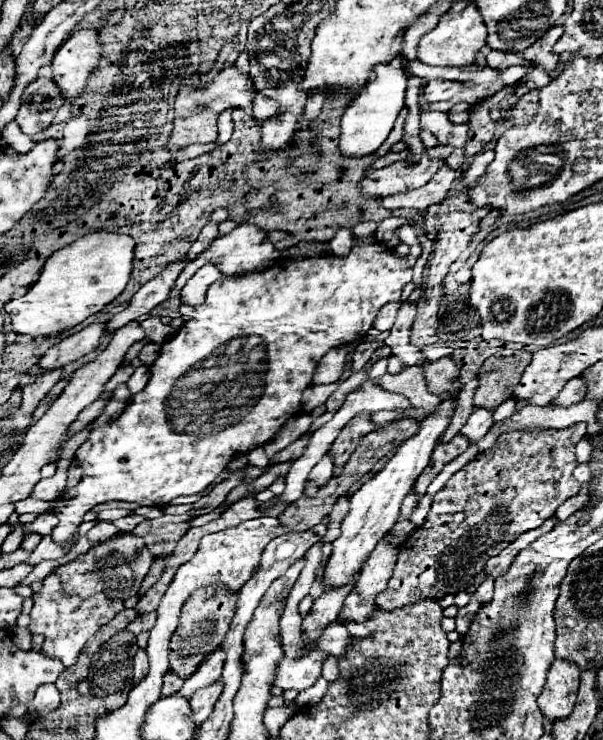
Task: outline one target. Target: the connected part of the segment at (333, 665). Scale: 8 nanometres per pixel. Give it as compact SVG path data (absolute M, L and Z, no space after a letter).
M328 657L326 665L322 665L322 677L326 681L334 681L338 677L338 659L336 657Z

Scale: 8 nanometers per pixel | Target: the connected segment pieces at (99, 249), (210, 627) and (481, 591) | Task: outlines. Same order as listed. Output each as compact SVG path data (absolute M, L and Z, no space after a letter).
M108 231L84 235L74 243L66 245L64 249L56 251L52 257L48 257L40 273L40 279L28 289L28 293L20 299L12 299L10 303L6 303L4 311L12 317L12 331L30 335L30 337L50 337L50 335L60 335L70 331L90 315L102 311L124 291L132 273L132 259L134 259L134 239L130 235L108 233Z
M212 583L204 589L198 589L184 601L180 611L180 623L174 635L170 637L168 659L170 659L170 671L174 675L178 675L180 679L188 679L200 667L200 663L224 643L224 637L230 629L230 621L236 613L236 601L238 593L224 587L222 583Z
M482 581L482 585L476 589L476 599L480 605L488 605L494 595L494 581Z

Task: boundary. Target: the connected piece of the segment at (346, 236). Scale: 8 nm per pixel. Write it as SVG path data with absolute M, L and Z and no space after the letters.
M338 229L338 233L334 235L332 241L328 241L328 251L332 255L348 255L352 249L352 233L348 229Z

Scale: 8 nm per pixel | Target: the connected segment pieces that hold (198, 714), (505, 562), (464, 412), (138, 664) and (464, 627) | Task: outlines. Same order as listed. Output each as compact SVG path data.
M220 679L204 689L198 689L190 699L190 705L194 709L194 715L190 715L190 719L200 721L200 723L206 721L206 717L210 717L220 695L222 695L222 681Z
M550 517L550 521L544 521L542 527L534 529L534 531L530 531L530 533L524 533L522 537L518 537L518 541L512 541L512 543L510 543L506 549L502 549L496 557L490 557L490 561L486 563L486 569L484 569L486 577L496 579L496 577L500 577L500 575L504 575L506 569L510 567L510 563L514 561L516 553L520 553L522 549L526 549L526 545L530 545L530 541L534 541L534 537L540 537L542 533L546 533L546 529L552 529L556 523L558 523L558 521L556 521L554 517Z
M472 379L472 381L468 381L468 383L464 385L462 393L460 393L458 399L456 399L456 411L454 411L454 415L452 415L452 421L450 421L450 425L446 427L446 431L442 433L440 443L448 443L450 439L454 439L454 437L460 433L462 423L470 417L470 413L472 413L472 409L474 409L474 407L472 407L474 389L476 389L476 379Z
M138 651L134 655L134 677L132 677L134 683L142 681L146 677L146 673L148 673L148 657L146 657L146 651Z
M472 595L472 601L466 607L462 607L456 615L456 631L460 637L464 637L468 633L468 627L474 621L478 611L480 611L480 605L474 605L474 595Z

